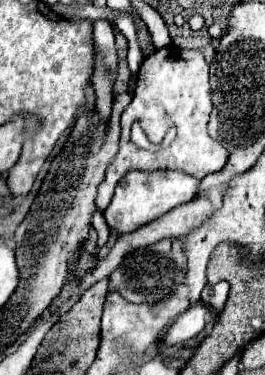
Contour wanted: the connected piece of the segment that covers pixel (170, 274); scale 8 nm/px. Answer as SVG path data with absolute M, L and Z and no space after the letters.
M165 239L151 247L143 247L139 251L129 253L123 259L123 265L111 273L109 281L131 303L155 303L169 297L183 283L185 273L187 273L185 245L179 239Z

